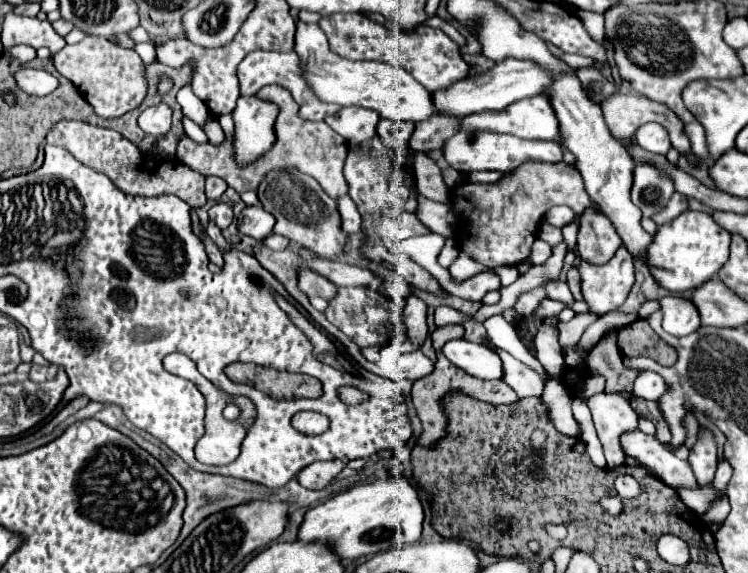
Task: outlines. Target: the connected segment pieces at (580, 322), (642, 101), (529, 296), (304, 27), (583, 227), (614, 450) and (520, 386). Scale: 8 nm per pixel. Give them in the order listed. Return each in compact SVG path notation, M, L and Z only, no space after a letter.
M579 313L576 314L569 322L560 322L559 329L559 343L562 348L575 346L585 329L596 320L599 316L594 313Z
M613 93L609 95L607 99L603 99L601 103L601 111L603 111L603 117L605 117L605 123L611 131L611 135L615 139L631 139L633 133L639 129L639 125L647 123L647 121L657 121L661 123L667 131L669 131L669 137L671 137L671 143L673 147L677 147L681 153L687 153L691 157L691 149L689 149L689 139L685 137L683 133L683 123L677 119L677 115L673 115L673 111L669 111L665 105L661 103L655 103L655 101L649 101L647 97L635 97L635 95L621 95L621 93Z
M541 285L541 287L537 287L537 289L533 289L533 291L525 293L525 295L521 295L519 301L517 301L517 305L515 305L515 309L517 309L519 315L529 317L529 315L533 313L533 309L539 305L539 301L545 299L545 297L547 297L547 295L545 295L545 289L543 289L543 285Z
M297 21L297 39L295 39L295 53L301 59L303 79L311 87L317 99L335 105L359 105L365 109L377 111L381 117L393 121L423 121L433 115L431 93L421 87L407 71L397 69L389 63L379 61L349 61L337 57L325 33L317 23L301 23Z
M589 207L579 215L577 225L579 225L577 231L579 255L595 265L607 263L615 255L617 247L621 245L621 239L613 223L609 223L609 219L605 219L601 211Z
M597 393L587 399L587 405L593 415L597 435L603 443L607 467L617 467L625 463L625 453L621 453L621 435L639 427L639 415L631 409L629 401L621 395Z
M491 341L487 343L489 349L493 349L501 361L503 361L503 369L505 369L505 375L503 375L503 381L515 389L517 395L521 397L539 397L543 393L543 379L539 377L539 373L535 373L531 367L527 367L525 363L517 361L513 355L509 355L507 351L499 349L497 345L493 345Z

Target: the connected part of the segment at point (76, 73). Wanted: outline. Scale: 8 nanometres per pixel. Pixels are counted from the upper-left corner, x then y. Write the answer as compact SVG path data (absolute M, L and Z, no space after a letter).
M85 37L75 45L65 45L53 55L53 65L79 89L83 99L95 109L99 117L121 117L127 111L139 107L147 97L147 77L141 57L131 49L113 45L107 39Z

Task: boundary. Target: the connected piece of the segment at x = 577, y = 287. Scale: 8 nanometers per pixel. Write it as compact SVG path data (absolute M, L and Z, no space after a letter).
M571 267L569 273L567 273L567 285L569 285L569 289L571 289L571 293L573 293L573 297L577 301L583 299L583 295L581 295L581 279L579 279L579 271L575 267Z

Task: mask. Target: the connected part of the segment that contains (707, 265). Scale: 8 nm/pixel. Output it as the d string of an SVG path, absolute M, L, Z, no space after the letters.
M685 211L677 219L673 219L669 225L659 227L657 235L653 237L653 243L647 249L649 265L655 267L649 271L657 279L657 283L669 289L671 293L697 289L701 287L701 283L715 277L719 267L727 263L729 245L731 245L731 233L719 227L715 219L711 217L711 213Z

